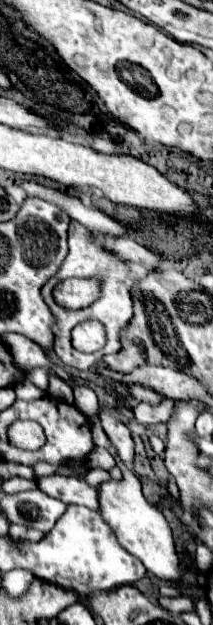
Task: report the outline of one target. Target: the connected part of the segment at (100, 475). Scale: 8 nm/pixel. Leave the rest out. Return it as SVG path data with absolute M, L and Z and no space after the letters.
M90 469L88 475L86 475L86 481L88 481L90 485L96 485L96 489L98 489L98 485L100 485L102 481L108 481L108 479L110 479L110 475L108 475L108 471L104 471L104 469Z

